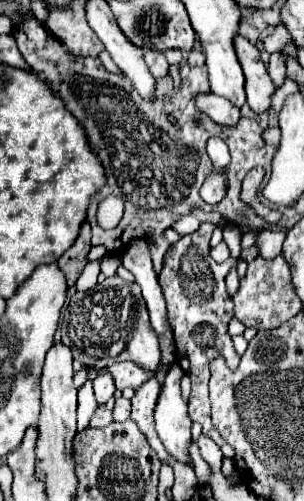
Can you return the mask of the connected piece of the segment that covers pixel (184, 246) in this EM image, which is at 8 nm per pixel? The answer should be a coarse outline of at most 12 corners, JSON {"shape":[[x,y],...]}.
{"shape":[[213,224],[181,236],[159,284],[179,366],[189,416],[233,460],[211,424],[209,362],[239,364],[225,278],[209,256]]}

